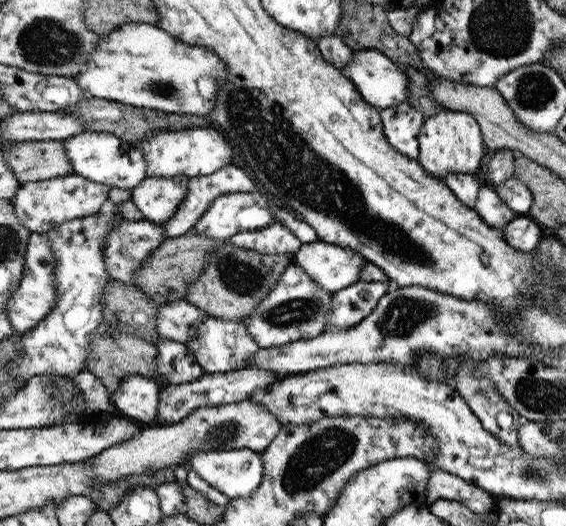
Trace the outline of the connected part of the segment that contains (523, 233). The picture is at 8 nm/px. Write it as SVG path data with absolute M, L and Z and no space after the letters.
M527 215L516 217L502 229L502 236L511 248L531 252L549 231Z

